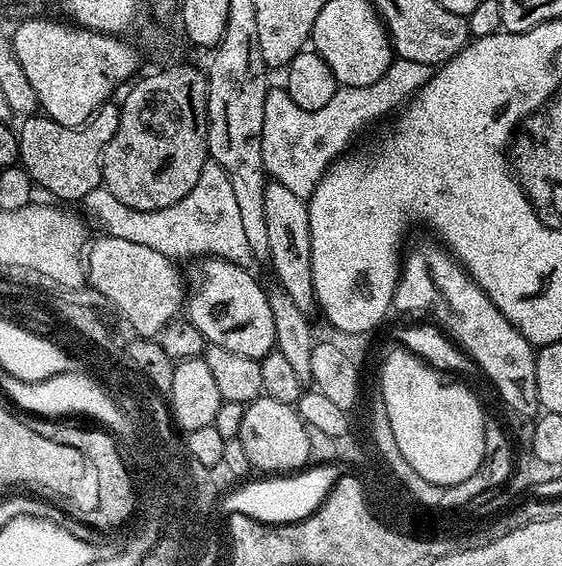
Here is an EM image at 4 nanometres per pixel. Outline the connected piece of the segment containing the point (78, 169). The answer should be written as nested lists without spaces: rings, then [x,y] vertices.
[[[115,102],[104,104],[82,128],[61,126],[42,114],[26,117],[17,128],[19,164],[31,175],[32,182],[56,196],[51,197],[56,201],[86,201],[89,193],[103,183],[103,151],[109,138],[117,134],[118,121],[119,104]]]

